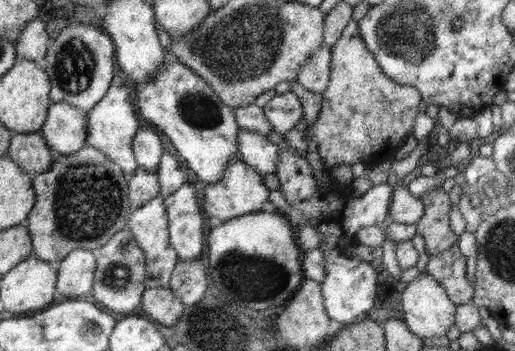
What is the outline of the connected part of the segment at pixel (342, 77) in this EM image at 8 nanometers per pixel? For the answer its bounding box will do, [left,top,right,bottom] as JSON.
[304,20,419,170]

